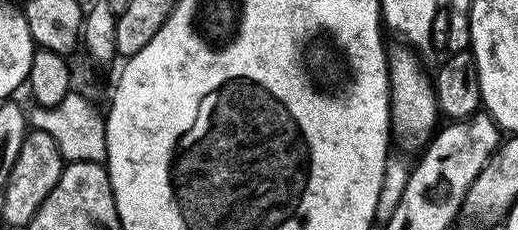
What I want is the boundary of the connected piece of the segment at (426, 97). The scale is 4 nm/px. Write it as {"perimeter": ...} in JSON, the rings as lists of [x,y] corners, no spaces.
{"perimeter":[[[397,45],[389,48],[388,66],[390,68],[390,129],[395,140],[406,147],[425,148],[439,126],[440,112],[438,97],[434,92],[431,76],[426,76],[417,54],[409,46]]]}

